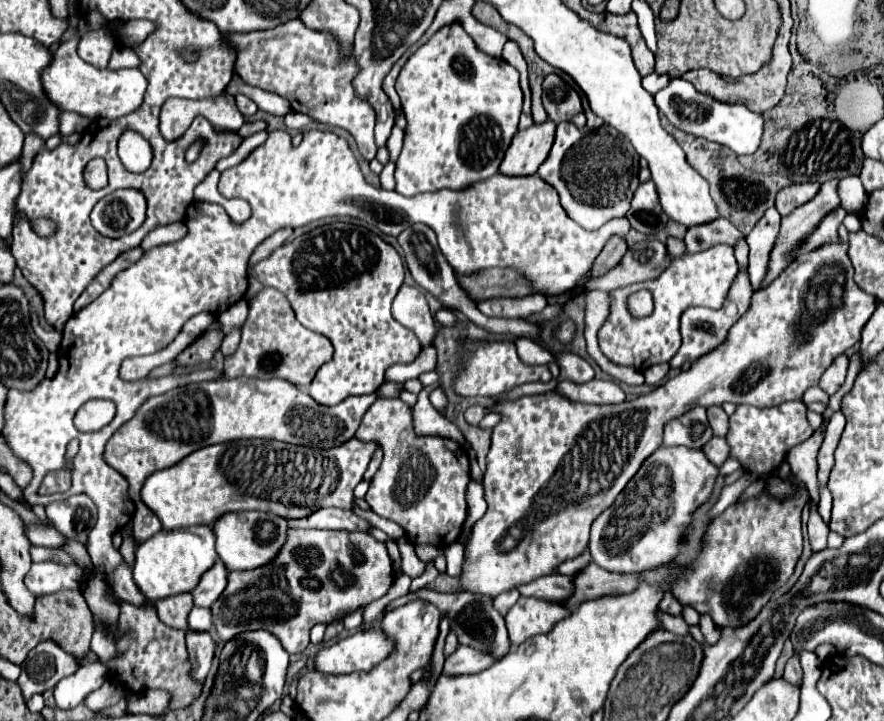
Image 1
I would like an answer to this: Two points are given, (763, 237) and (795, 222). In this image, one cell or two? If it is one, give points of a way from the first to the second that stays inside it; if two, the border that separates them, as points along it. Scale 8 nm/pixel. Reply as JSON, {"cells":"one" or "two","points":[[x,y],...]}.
{"cells":"two","points":[[759,290],[759,286],[767,271],[767,260],[769,260],[771,250],[774,248],[774,243],[779,233],[781,216]]}

